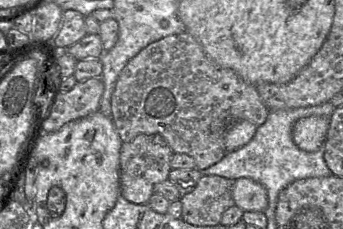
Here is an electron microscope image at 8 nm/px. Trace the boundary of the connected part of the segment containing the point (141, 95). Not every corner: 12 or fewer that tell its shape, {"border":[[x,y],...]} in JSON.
{"border":[[188,32],[116,82],[123,143],[158,134],[200,171],[230,123],[269,114],[256,86]]}

